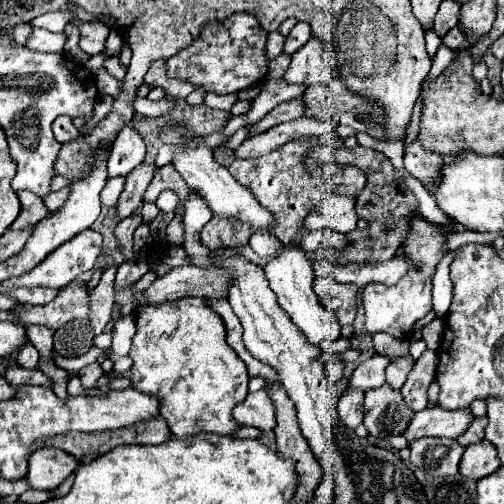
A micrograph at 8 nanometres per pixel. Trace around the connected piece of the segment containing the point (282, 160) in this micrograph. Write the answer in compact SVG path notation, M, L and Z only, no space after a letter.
M325 134L321 138L301 138L301 140L291 140L283 144L281 148L275 148L273 152L259 156L255 160L233 160L229 166L229 172L235 180L239 180L241 186L249 188L253 196L261 202L263 208L269 208L273 212L273 220L277 220L277 228L273 230L275 236L283 242L289 244L297 236L297 232L303 228L305 216L325 198L331 194L345 194L345 196L359 196L361 188L365 188L365 172L353 166L337 164L337 162L327 162L315 172L307 172L305 158L311 148L317 146L327 146L327 148L341 148L343 138L337 134Z

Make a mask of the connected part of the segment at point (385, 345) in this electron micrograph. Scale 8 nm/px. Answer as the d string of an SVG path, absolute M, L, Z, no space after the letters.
M378 332L372 335L372 341L377 353L387 357L410 356L409 341L400 341L405 339L394 338L393 336Z

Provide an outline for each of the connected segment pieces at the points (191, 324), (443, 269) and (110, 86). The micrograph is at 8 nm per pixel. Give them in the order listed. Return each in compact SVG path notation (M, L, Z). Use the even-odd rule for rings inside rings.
M183 296L173 302L163 304L143 304L135 310L137 334L131 346L133 366L125 372L125 378L133 382L133 388L155 394L161 398L161 416L167 420L167 426L175 438L185 438L193 432L217 432L231 434L239 426L233 420L233 408L245 400L249 374L245 362L235 354L235 350L225 340L225 324L223 318L211 310L207 300Z
M457 250L447 251L438 263L433 277L432 304L436 317L442 318L448 312L452 299L453 283L450 279L450 264L454 260Z
M103 67L99 68L94 74L94 80L100 96L111 95L115 97L119 93L119 81Z

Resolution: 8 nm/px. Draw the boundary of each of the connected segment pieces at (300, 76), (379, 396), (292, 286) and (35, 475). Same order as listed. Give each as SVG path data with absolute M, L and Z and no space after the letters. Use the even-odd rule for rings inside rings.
M311 36L311 40L299 48L291 56L289 70L285 72L285 80L293 84L323 84L331 80L331 72L335 70L335 50L331 44L323 42L319 36Z
M389 384L365 392L363 426L367 428L369 436L387 440L389 436L403 434L411 418L413 410L403 402L401 392L389 388Z
M285 248L281 250L281 254L269 262L265 268L265 276L273 288L273 292L277 294L277 302L279 306L289 314L289 318L293 320L293 324L305 334L307 342L311 346L321 346L327 340L335 340L341 336L341 326L337 322L337 318L325 308L321 306L321 302L317 300L315 292L313 292L313 268L311 268L311 260L307 258L307 254L299 248Z
M39 448L29 458L27 480L35 490L57 490L77 468L77 460L57 448Z

